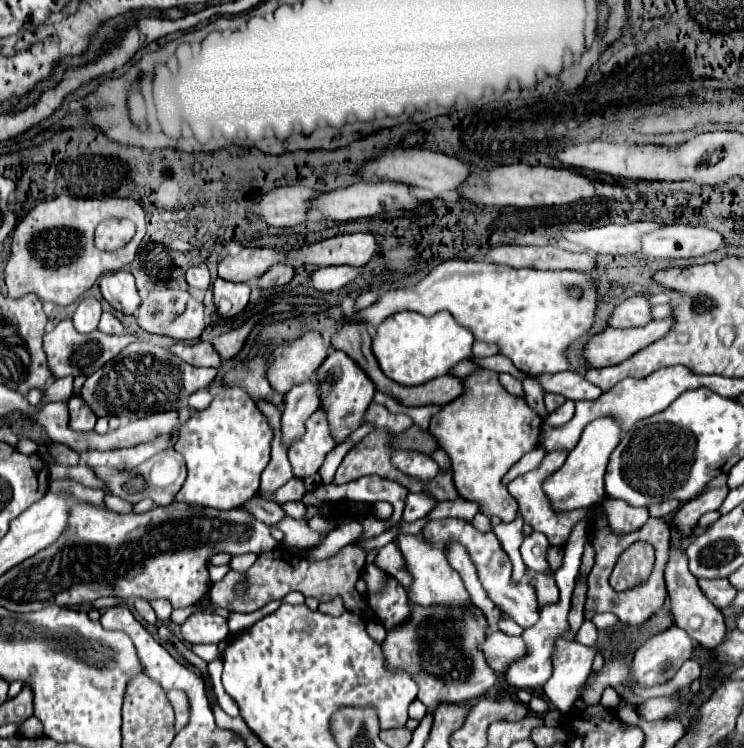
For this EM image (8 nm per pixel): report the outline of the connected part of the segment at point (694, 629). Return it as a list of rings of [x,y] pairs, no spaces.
[[[670,548],[670,560],[666,564],[666,586],[668,586],[668,596],[670,596],[670,604],[672,604],[672,616],[678,628],[682,628],[684,632],[688,632],[688,636],[692,636],[692,640],[696,640],[698,644],[702,644],[708,650],[714,650],[726,634],[726,620],[722,616],[722,612],[702,594],[702,590],[698,588],[696,578],[690,574],[688,570],[688,558],[684,554],[684,550],[678,548]]]

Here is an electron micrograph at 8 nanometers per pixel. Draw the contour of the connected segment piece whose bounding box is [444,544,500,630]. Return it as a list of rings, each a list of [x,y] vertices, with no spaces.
[[[450,544],[450,546],[446,546],[444,550],[446,550],[446,556],[448,556],[448,562],[450,562],[452,568],[460,574],[460,578],[462,578],[466,590],[470,592],[472,602],[474,602],[480,610],[484,610],[484,616],[486,616],[486,620],[490,622],[490,628],[496,630],[496,624],[500,622],[500,610],[498,610],[498,608],[494,606],[494,602],[486,596],[486,592],[484,592],[484,588],[482,588],[482,584],[480,584],[480,580],[478,580],[478,576],[476,576],[476,568],[474,568],[474,564],[472,564],[470,558],[468,558],[466,548],[460,546],[460,544]]]

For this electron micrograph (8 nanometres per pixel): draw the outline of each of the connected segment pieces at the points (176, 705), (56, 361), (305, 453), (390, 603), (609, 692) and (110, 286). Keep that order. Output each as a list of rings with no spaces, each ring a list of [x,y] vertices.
[[[170,690],[168,700],[176,712],[176,728],[184,728],[188,724],[188,716],[190,716],[188,696],[184,696],[184,692],[180,692],[180,690]]]
[[[62,320],[52,332],[48,332],[44,336],[44,352],[48,356],[48,366],[54,374],[54,378],[80,376],[80,374],[90,376],[132,342],[136,342],[136,338],[130,336],[130,334],[116,336],[116,334],[102,334],[98,330],[90,332],[90,334],[80,334],[80,332],[74,330],[72,320]]]
[[[316,410],[314,416],[306,422],[306,434],[290,448],[288,460],[296,478],[312,476],[322,466],[326,454],[334,448],[330,428],[322,410]]]
[[[394,578],[388,580],[384,592],[368,596],[368,602],[378,616],[378,622],[384,628],[394,628],[394,624],[404,624],[404,620],[408,620],[410,616],[408,594]]]
[[[608,687],[602,693],[600,704],[608,710],[614,710],[620,701],[621,699],[617,692],[613,688]]]
[[[118,270],[102,276],[100,290],[104,300],[122,314],[134,314],[142,302],[134,284],[134,276],[126,270]]]

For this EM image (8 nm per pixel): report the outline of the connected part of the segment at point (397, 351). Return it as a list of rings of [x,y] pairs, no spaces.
[[[398,312],[376,328],[372,352],[390,380],[402,386],[418,386],[444,376],[454,364],[466,360],[472,354],[472,342],[472,332],[460,326],[450,312],[438,312],[430,318],[416,312]]]

